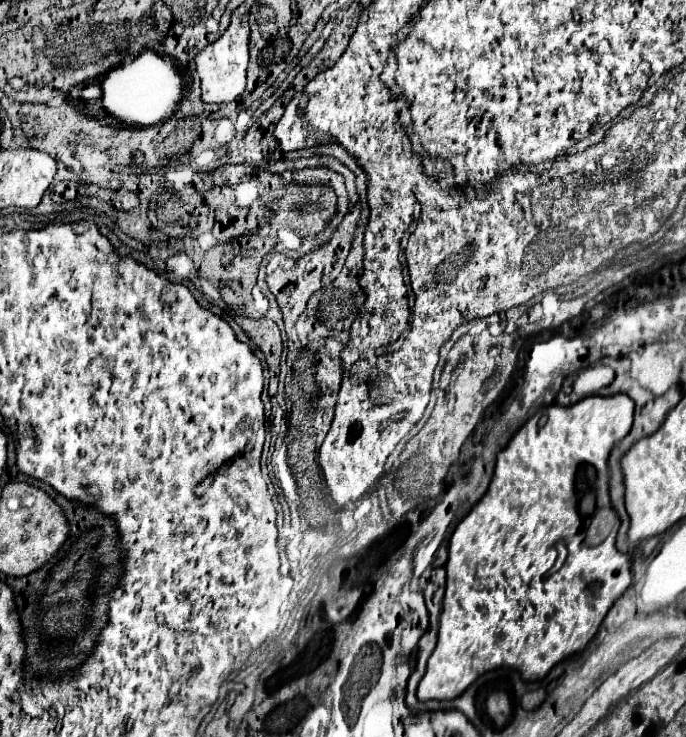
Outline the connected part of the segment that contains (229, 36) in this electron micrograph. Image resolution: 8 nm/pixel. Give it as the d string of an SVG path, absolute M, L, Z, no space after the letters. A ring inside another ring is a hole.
M232 13L232 21L230 27L226 29L226 33L206 45L196 57L196 71L202 79L202 99L206 103L230 103L234 101L244 89L246 89L246 67L248 67L248 47L244 47L248 43L248 19L246 23L242 21L244 17L234 17ZM208 81L208 83L204 83Z

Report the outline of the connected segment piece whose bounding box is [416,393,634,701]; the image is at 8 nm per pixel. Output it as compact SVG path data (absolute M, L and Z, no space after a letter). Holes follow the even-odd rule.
M624 393L608 397L590 395L568 407L548 405L530 417L498 453L496 469L486 495L458 523L448 545L446 595L440 613L438 645L428 659L428 671L418 685L416 695L420 701L456 699L482 673L496 667L514 667L526 681L544 679L552 667L580 653L592 641L602 619L632 581L632 559L624 553L616 553L616 533L610 533L608 539L596 547L586 547L580 543L576 553L568 553L562 569L550 575L556 559L554 543L558 539L568 543L582 535L580 515L576 509L578 497L574 489L578 465L594 465L596 471L602 471L602 481L606 485L610 451L628 435L632 417L634 403ZM590 581L602 583L602 589L596 595L588 595L586 591Z

